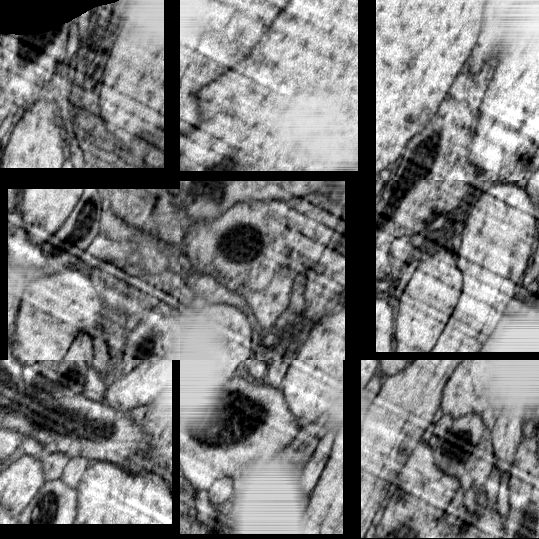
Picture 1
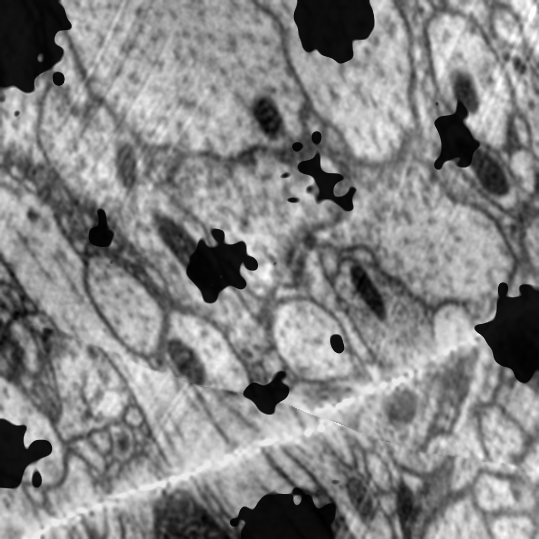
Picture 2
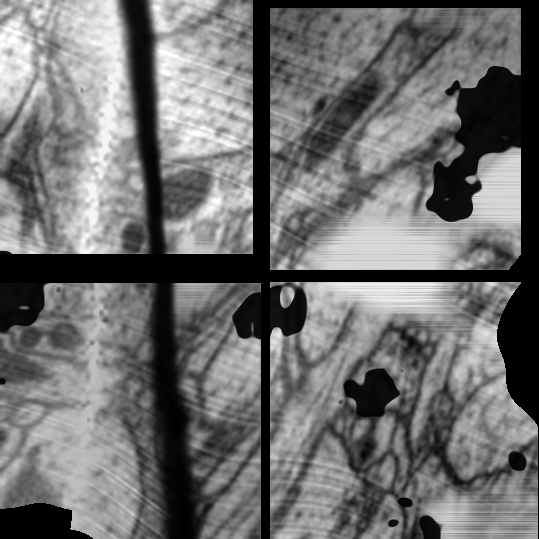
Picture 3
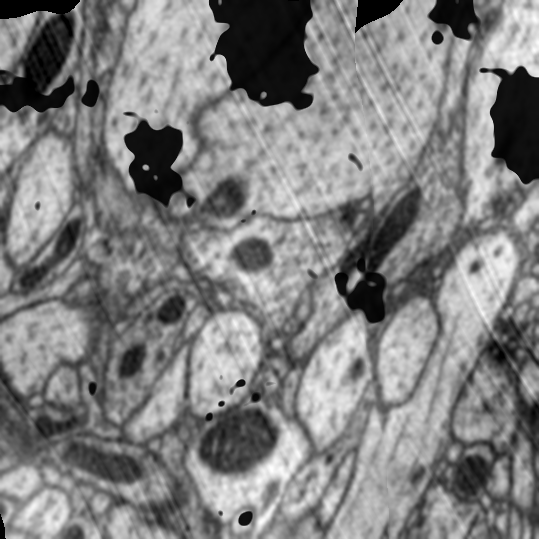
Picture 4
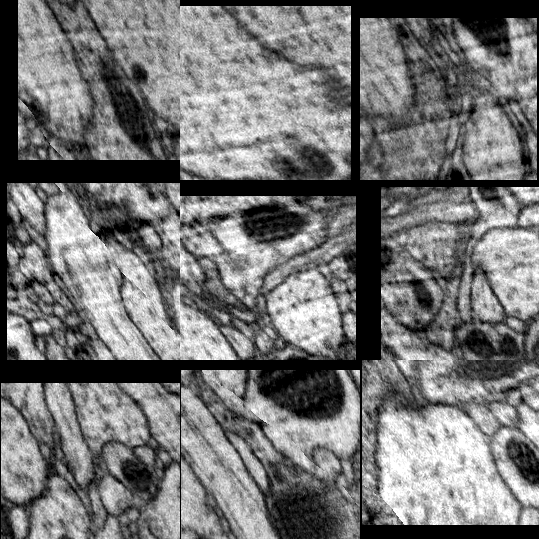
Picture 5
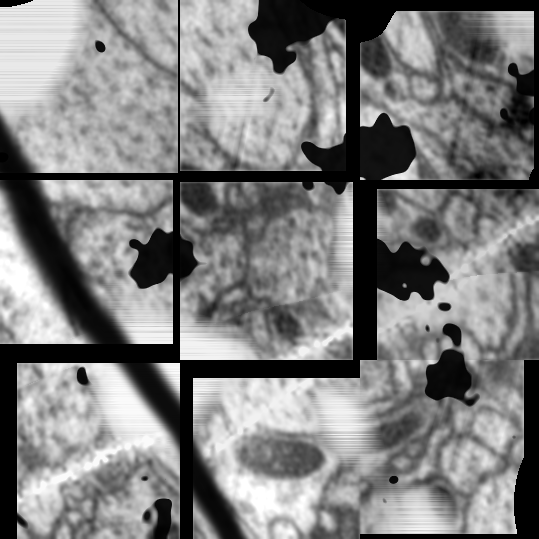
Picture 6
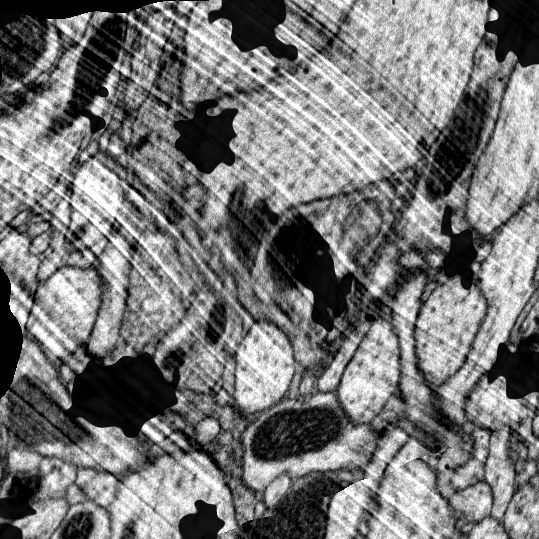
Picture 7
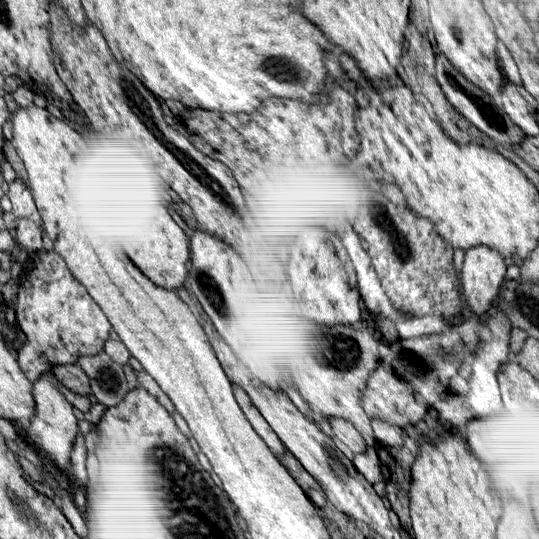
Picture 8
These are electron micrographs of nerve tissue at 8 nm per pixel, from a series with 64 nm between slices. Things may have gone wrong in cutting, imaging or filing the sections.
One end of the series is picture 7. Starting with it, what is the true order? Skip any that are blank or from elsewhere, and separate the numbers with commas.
7, 3, 5, 1, 4, 6, 8, 2

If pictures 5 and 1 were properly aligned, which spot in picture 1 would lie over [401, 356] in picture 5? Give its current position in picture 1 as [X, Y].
[151, 394]

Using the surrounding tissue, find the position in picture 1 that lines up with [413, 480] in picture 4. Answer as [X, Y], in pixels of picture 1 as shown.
[401, 447]

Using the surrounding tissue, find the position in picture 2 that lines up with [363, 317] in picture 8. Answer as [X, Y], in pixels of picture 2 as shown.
[361, 374]

